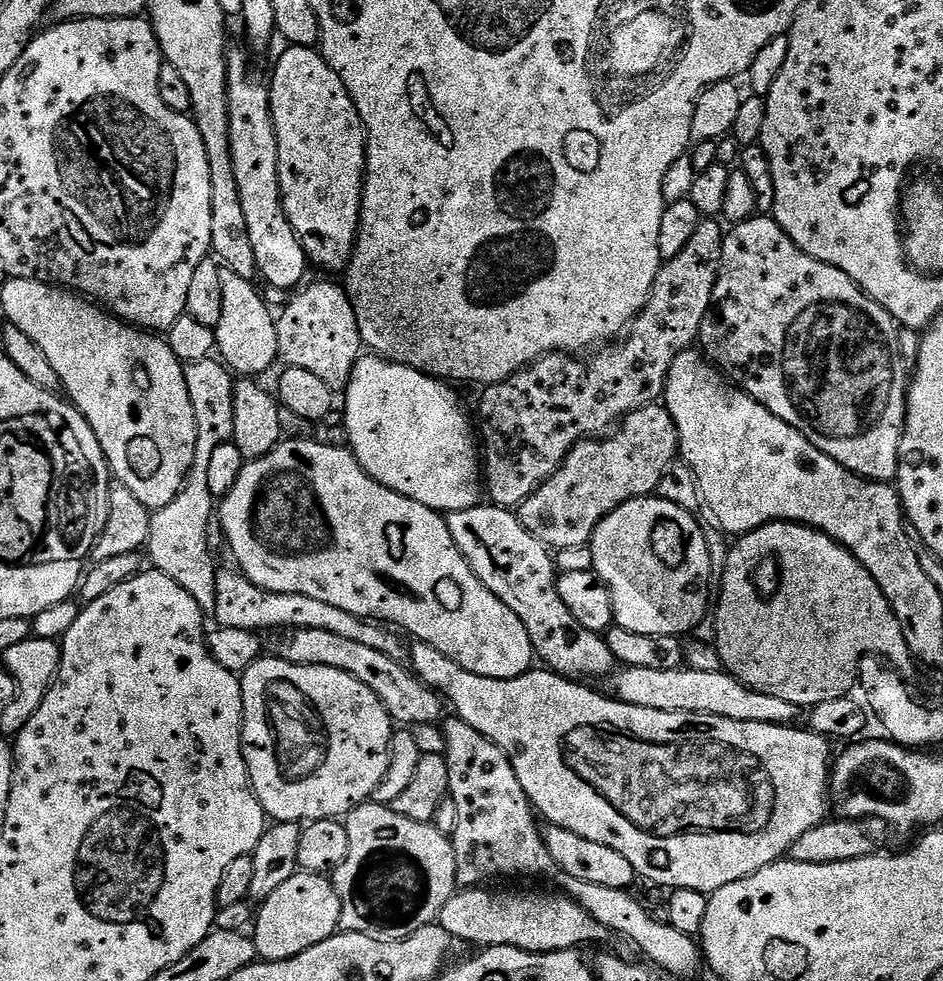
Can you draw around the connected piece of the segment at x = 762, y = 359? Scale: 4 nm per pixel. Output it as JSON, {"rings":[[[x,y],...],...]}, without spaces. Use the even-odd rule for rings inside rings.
{"rings":[[[757,214],[752,219],[744,220],[727,229],[722,246],[720,273],[712,295],[712,305],[700,327],[698,344],[703,355],[719,368],[731,383],[743,388],[759,404],[766,406],[770,414],[794,426],[794,430],[804,435],[815,448],[822,450],[822,454],[834,458],[834,462],[850,470],[855,476],[863,476],[866,480],[892,482],[895,481],[898,470],[910,383],[910,368],[904,363],[904,355],[900,349],[900,334],[901,329],[895,318],[881,304],[869,298],[842,270],[826,262],[818,262],[802,250],[798,250],[798,246],[794,246],[792,239],[782,230],[782,226],[778,226],[778,222],[771,215]]]}

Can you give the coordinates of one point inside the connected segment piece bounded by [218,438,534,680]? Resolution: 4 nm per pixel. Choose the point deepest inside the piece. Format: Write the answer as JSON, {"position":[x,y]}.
{"position":[306,519]}

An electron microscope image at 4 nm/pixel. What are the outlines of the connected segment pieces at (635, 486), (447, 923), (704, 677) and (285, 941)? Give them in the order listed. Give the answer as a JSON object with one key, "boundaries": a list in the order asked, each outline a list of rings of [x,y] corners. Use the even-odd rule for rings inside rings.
{"boundaries":[[[[663,403],[634,410],[611,434],[579,440],[568,451],[560,469],[520,505],[522,526],[552,550],[588,544],[593,530],[618,506],[659,489],[666,470],[677,459],[679,446],[674,418]]],[[[463,889],[453,893],[447,900],[439,915],[437,923],[449,933],[455,941],[476,944],[475,947],[500,948],[510,946],[528,953],[552,953],[571,951],[582,944],[590,942],[606,942],[612,938],[608,928],[594,922],[579,903],[560,892],[546,894],[544,892],[488,892],[489,889]]],[[[621,667],[615,673],[615,699],[623,704],[642,706],[650,710],[667,712],[693,712],[694,714],[714,714],[718,718],[734,718],[734,722],[766,722],[767,724],[791,725],[798,715],[795,704],[782,702],[771,694],[762,694],[753,688],[747,688],[737,676],[723,670],[710,673],[690,667],[674,670],[642,670],[641,668]]],[[[297,870],[287,882],[282,882],[270,898],[259,905],[255,913],[254,939],[260,960],[285,960],[326,942],[340,928],[340,899],[335,883],[327,875]]]]}

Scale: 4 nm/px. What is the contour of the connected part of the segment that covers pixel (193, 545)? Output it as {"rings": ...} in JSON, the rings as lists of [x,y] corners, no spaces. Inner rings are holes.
{"rings":[[[214,358],[199,360],[185,367],[187,390],[194,409],[196,442],[194,462],[178,495],[162,508],[151,513],[151,526],[146,545],[151,565],[178,582],[199,604],[206,614],[216,608],[216,580],[218,566],[208,550],[210,520],[214,518],[216,498],[207,489],[205,474],[214,449],[227,443],[233,432],[233,390],[235,381],[231,371]]]}

